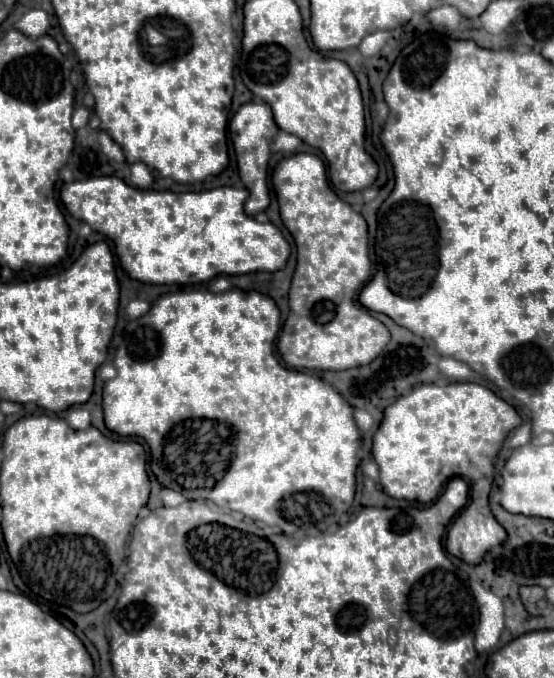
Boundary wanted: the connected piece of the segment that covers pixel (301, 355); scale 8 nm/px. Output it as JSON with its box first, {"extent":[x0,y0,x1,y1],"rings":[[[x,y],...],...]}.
{"extent":[272,154,388,370],"rings":[[[294,154],[278,162],[272,176],[274,190],[278,194],[280,216],[296,240],[298,268],[290,288],[290,316],[284,324],[278,340],[278,350],[284,362],[292,368],[314,368],[314,370],[348,370],[362,364],[370,364],[388,344],[388,328],[368,314],[358,302],[360,286],[370,280],[370,256],[368,256],[368,224],[352,210],[350,204],[342,202],[338,194],[328,186],[326,166],[316,154]]]}

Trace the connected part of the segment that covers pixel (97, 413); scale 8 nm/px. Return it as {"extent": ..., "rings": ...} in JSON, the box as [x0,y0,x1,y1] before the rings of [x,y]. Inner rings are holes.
{"extent":[75,378,130,440],"rings":[[[100,378],[95,379],[95,387],[94,387],[94,392],[88,402],[80,405],[75,405],[75,406],[80,406],[80,408],[84,408],[84,410],[88,410],[88,414],[90,414],[90,426],[94,426],[94,428],[98,428],[106,438],[110,438],[110,440],[130,440],[129,438],[119,436],[118,434],[112,432],[109,430],[105,423],[104,423],[104,415],[103,415],[103,408],[102,408],[102,388],[104,386],[104,382]]]}

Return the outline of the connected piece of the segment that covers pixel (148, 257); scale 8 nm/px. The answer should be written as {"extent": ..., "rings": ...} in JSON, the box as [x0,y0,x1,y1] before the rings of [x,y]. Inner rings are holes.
{"extent":[60,176,290,284],"rings":[[[98,176],[64,184],[60,198],[66,210],[92,226],[92,230],[108,236],[116,244],[116,254],[122,268],[146,284],[200,284],[218,274],[246,274],[246,272],[276,272],[286,266],[290,244],[274,224],[262,224],[244,214],[246,188],[214,188],[206,192],[158,192],[138,190],[116,176]]]}

